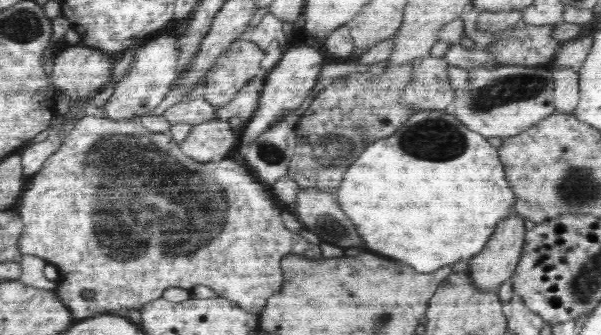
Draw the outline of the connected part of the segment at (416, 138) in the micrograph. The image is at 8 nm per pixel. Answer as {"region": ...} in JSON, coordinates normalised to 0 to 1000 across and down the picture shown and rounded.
{"region":[[[692,328],[652,406],[632,412],[622,430],[611,436],[597,472],[576,507],[576,519],[571,522],[569,543],[556,573],[556,585],[566,606],[572,642],[582,654],[582,663],[592,669],[599,704],[606,710],[609,734],[619,752],[669,776],[669,782],[682,788],[689,806],[709,815],[722,812],[734,803],[735,794],[759,788],[765,776],[780,776],[792,764],[809,734],[815,704],[822,699],[829,663],[835,663],[839,651],[859,636],[855,621],[859,585],[855,585],[855,570],[852,570],[852,558],[849,558],[849,546],[842,534],[840,504],[830,478],[827,442],[819,436],[810,412],[770,373],[769,364],[762,361],[759,343],[744,328]]]}

